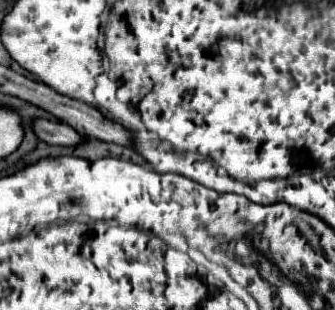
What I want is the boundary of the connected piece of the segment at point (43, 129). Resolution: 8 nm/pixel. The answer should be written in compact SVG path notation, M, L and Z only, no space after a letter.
M34 119L32 131L36 133L38 139L50 145L78 145L82 141L82 135L78 135L70 125L50 119Z

